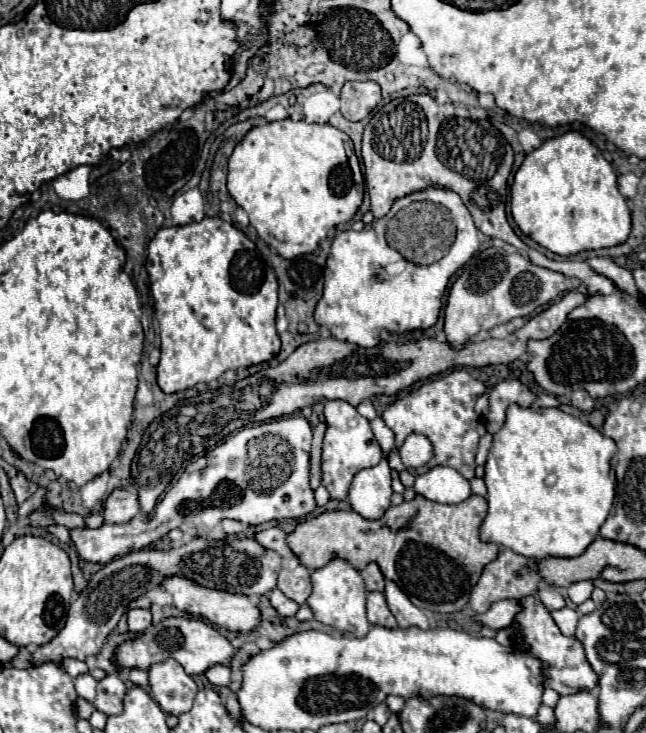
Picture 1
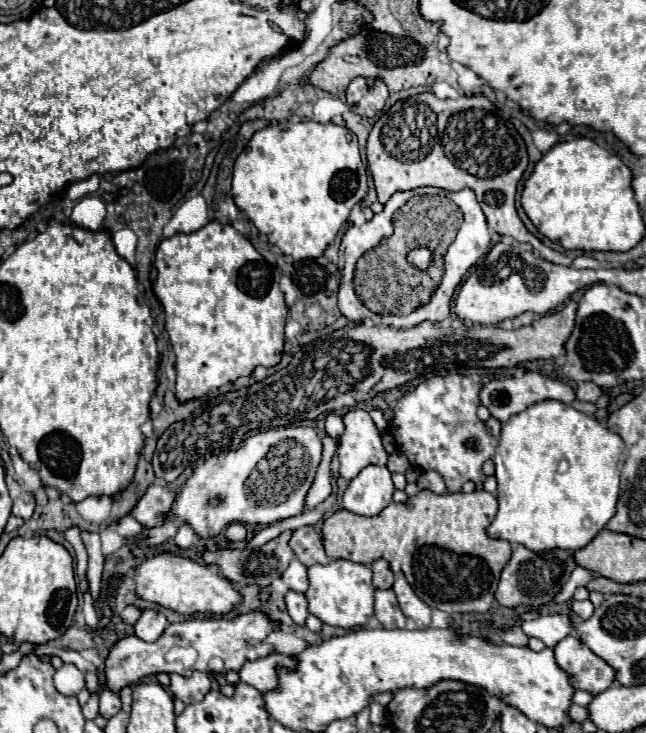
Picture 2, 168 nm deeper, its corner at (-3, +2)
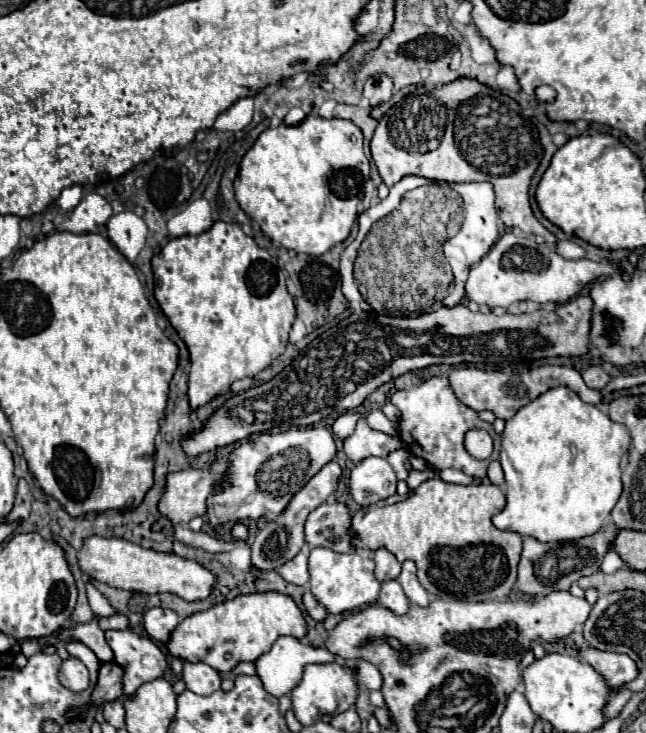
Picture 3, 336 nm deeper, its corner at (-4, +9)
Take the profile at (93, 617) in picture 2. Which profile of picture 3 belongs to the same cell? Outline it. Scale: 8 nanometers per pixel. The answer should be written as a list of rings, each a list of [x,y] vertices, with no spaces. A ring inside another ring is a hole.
[[[107,630],[105,638],[115,652],[115,662],[123,668],[123,696],[131,696],[141,684],[163,678],[167,654],[163,646],[133,630]]]

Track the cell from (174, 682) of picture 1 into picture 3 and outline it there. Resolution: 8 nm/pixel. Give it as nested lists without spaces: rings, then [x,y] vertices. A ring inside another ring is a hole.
[[[185,662],[183,680],[191,692],[201,696],[209,696],[221,688],[219,672],[203,662]]]

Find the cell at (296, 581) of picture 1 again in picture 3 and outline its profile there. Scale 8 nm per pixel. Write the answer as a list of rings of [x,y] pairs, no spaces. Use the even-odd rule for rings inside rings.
[[[301,550],[293,560],[285,562],[279,568],[279,574],[289,582],[297,586],[305,586],[309,582],[309,572],[307,572],[307,550]]]

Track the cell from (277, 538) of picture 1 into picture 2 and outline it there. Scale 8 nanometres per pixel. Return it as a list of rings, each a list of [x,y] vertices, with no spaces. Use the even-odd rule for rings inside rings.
[[[300,527],[300,529],[292,531],[288,545],[294,551],[296,559],[300,563],[304,563],[306,567],[330,561],[320,545],[320,533],[314,527]]]

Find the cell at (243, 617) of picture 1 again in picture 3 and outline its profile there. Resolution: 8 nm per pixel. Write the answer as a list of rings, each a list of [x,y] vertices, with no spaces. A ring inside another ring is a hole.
[[[103,536],[85,538],[81,550],[77,552],[77,562],[79,562],[81,572],[87,574],[91,580],[109,584],[113,588],[137,590],[137,592],[145,592],[145,594],[171,592],[189,602],[207,598],[211,594],[213,582],[215,582],[215,576],[193,560],[179,558],[177,554],[147,550],[139,544],[133,544],[125,538],[115,538],[115,536],[113,538],[103,538]]]

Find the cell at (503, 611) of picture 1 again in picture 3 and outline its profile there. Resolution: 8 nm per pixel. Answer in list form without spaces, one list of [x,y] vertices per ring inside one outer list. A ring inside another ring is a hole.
[[[611,550],[605,558],[603,558],[603,562],[601,562],[601,570],[603,572],[617,572],[617,570],[621,570],[621,568],[625,568],[627,564],[621,560],[621,556],[619,556],[619,552],[615,552],[615,550]]]

